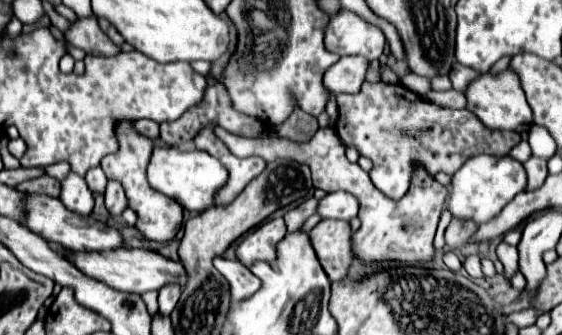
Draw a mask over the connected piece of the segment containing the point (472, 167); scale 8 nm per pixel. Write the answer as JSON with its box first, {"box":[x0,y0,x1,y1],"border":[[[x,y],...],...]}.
{"box":[448,155,526,225],"border":[[[476,155],[470,157],[454,175],[452,175],[452,185],[450,185],[450,199],[448,199],[448,209],[452,211],[454,217],[462,219],[474,219],[478,225],[486,223],[506,203],[512,201],[512,197],[526,187],[526,171],[520,161],[512,157],[496,157],[496,155]]]}

